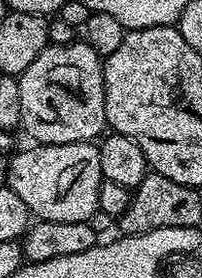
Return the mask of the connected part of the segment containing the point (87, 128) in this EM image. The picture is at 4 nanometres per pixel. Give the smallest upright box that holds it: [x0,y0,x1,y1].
[17,39,107,145]

